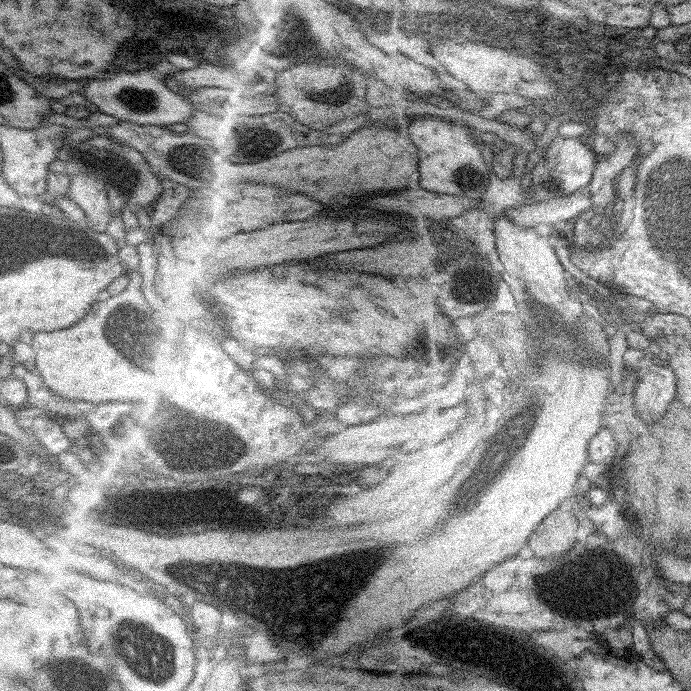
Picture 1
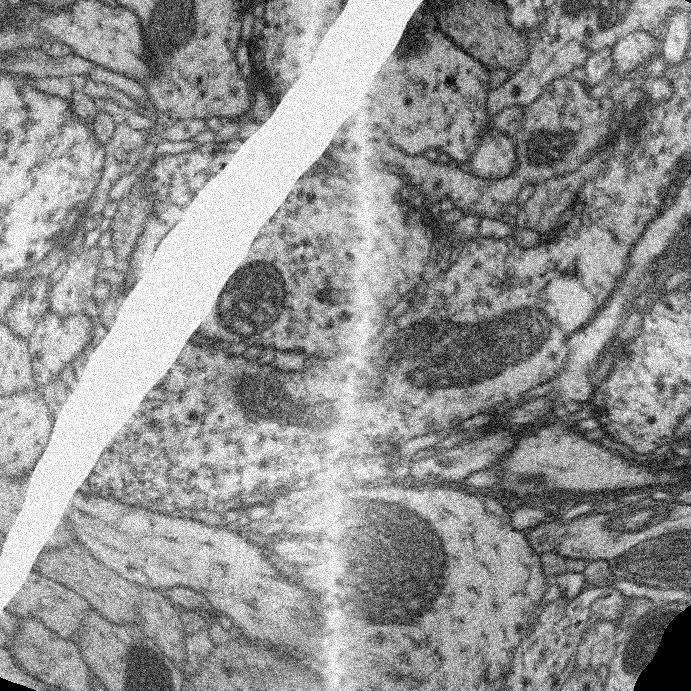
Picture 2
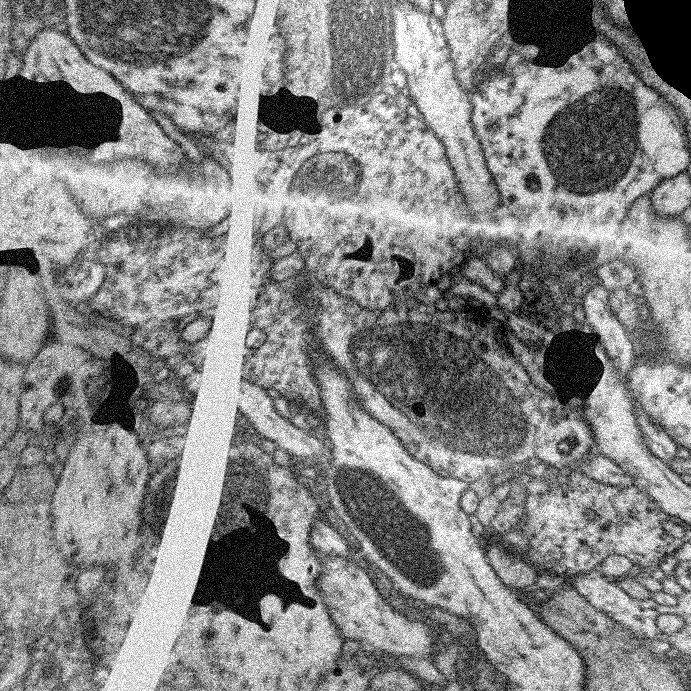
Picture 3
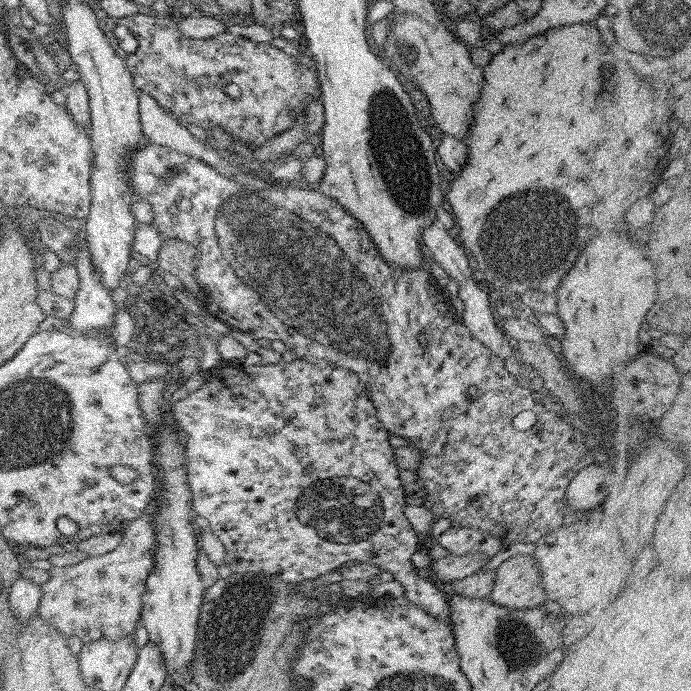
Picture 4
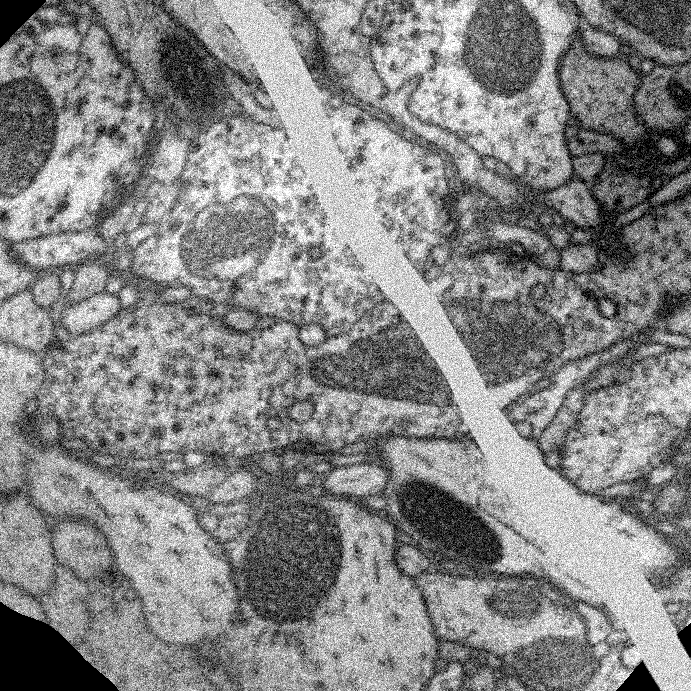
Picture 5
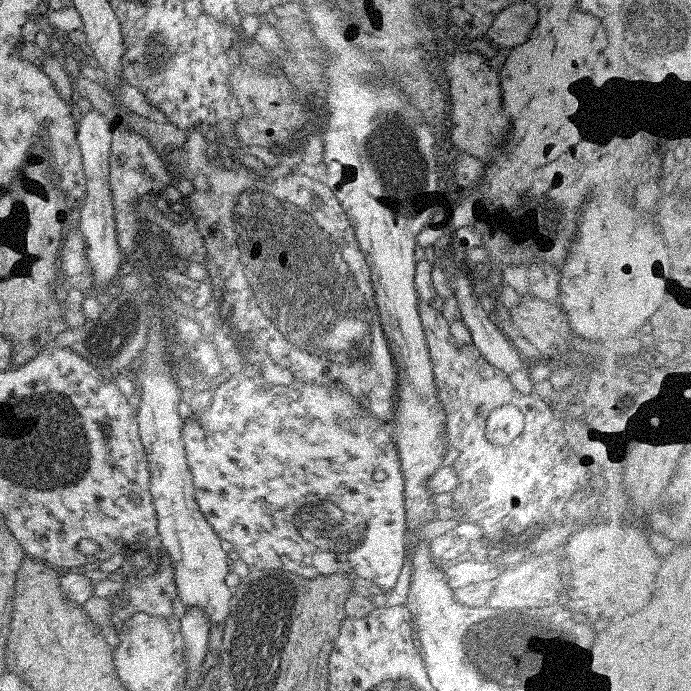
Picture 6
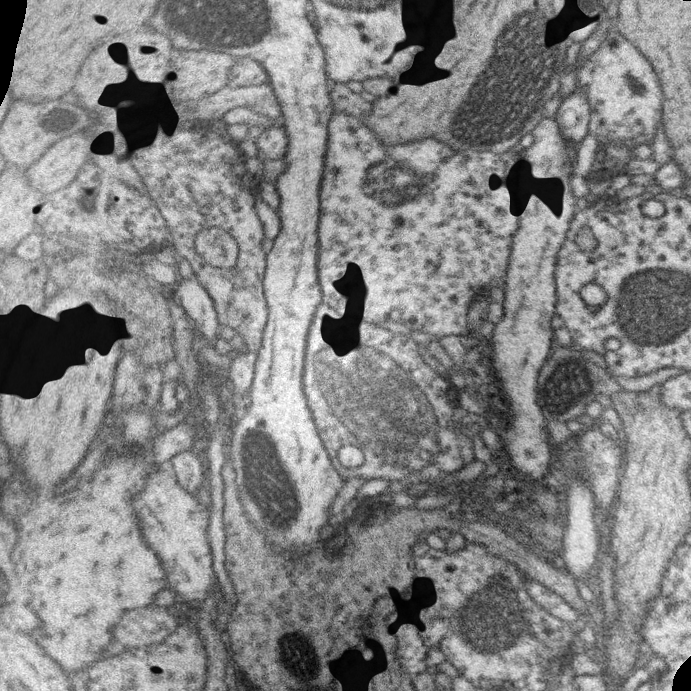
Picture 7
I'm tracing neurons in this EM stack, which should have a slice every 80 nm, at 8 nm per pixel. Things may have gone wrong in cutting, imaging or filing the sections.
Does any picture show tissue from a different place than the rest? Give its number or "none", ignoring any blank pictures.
1

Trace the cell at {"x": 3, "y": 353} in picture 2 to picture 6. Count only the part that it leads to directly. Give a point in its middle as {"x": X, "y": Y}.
{"x": 529, "y": 583}

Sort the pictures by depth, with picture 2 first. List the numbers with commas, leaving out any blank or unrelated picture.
2, 5, 4, 3, 6, 7

